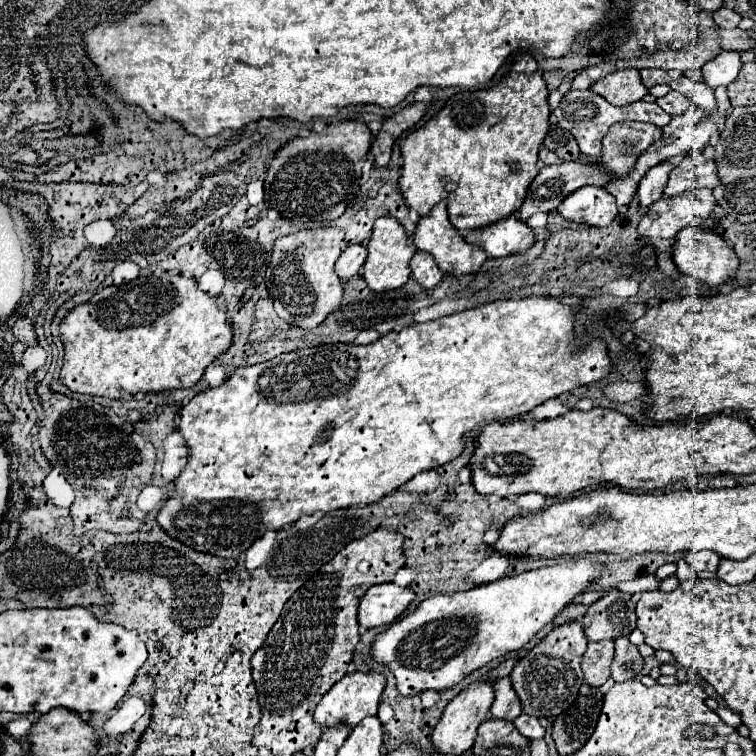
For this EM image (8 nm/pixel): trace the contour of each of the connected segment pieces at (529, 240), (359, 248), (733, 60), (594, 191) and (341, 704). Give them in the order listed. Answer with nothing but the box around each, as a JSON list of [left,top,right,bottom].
[[464,215,536,257],[336,245,366,281],[704,51,742,89],[558,187,618,227],[314,671,386,727]]

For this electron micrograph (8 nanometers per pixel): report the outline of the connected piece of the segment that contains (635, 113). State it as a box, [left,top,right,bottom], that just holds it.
[552,89,672,157]

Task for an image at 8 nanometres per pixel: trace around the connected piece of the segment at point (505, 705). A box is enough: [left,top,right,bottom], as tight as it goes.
[490,677,522,721]

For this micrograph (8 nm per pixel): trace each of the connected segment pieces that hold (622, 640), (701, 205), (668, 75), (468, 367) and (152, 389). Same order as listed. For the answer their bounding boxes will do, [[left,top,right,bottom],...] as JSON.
[[612,637,644,681],[638,189,716,239],[642,69,680,89],[156,297,614,559],[60,271,234,399]]

